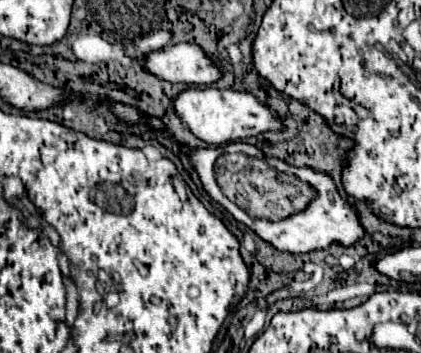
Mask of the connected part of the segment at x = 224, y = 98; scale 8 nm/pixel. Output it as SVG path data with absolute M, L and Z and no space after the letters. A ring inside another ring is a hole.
M184 89L174 101L174 111L182 119L184 125L202 141L210 145L224 145L228 141L238 141L244 137L252 137L270 129L282 129L282 121L270 111L270 107L262 105L254 95L242 91L226 91L226 89Z

